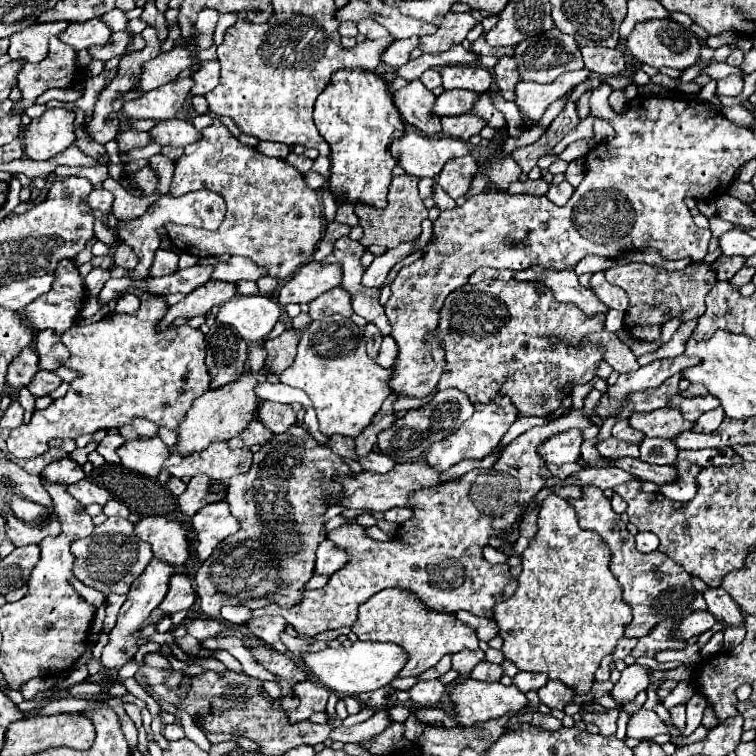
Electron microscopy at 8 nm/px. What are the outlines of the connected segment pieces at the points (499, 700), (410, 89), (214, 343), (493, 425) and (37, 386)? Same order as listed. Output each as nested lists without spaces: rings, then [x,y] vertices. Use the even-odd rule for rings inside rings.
[[[465,678],[457,682],[449,700],[455,708],[455,718],[461,726],[473,726],[475,722],[485,722],[507,714],[509,710],[519,712],[527,706],[527,698],[515,684],[503,686],[501,682],[481,682]]]
[[[419,78],[393,92],[393,104],[397,106],[399,114],[409,124],[425,132],[425,136],[437,136],[441,132],[441,122],[431,112],[433,102],[435,94],[429,88],[425,88],[425,84]]]
[[[213,324],[209,334],[205,336],[207,342],[207,372],[211,376],[211,390],[217,390],[221,386],[227,386],[235,382],[243,372],[245,364],[245,340],[233,330],[233,326],[221,326]]]
[[[495,398],[489,404],[475,404],[475,412],[473,416],[461,424],[461,428],[453,434],[449,434],[447,438],[439,440],[435,446],[431,446],[431,450],[427,454],[421,456],[423,462],[429,462],[429,466],[437,472],[445,472],[449,466],[467,460],[467,458],[483,458],[487,456],[503,438],[503,434],[509,430],[509,426],[515,422],[517,418],[517,408],[509,398]]]
[[[39,370],[35,376],[33,376],[33,380],[31,380],[31,384],[27,386],[29,388],[29,392],[33,394],[33,396],[47,396],[51,390],[55,390],[57,386],[61,384],[61,378],[59,376],[55,376],[55,372],[43,372],[43,370]]]

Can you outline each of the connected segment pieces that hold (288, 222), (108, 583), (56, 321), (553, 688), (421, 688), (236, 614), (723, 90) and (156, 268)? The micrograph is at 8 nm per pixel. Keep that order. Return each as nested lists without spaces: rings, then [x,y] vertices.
[[[219,118],[201,130],[201,138],[185,146],[185,154],[175,162],[171,194],[183,196],[193,190],[213,190],[227,202],[227,214],[217,232],[203,232],[201,228],[181,228],[169,224],[167,236],[173,246],[185,254],[221,256],[239,254],[253,260],[257,266],[267,268],[267,274],[287,280],[309,262],[317,242],[323,236],[321,202],[313,188],[305,184],[303,174],[287,160],[271,158],[251,146],[241,144]]]
[[[107,518],[107,522],[95,526],[87,538],[73,540],[71,552],[77,558],[75,578],[79,578],[87,586],[93,586],[95,590],[101,590],[103,594],[127,592],[133,580],[149,566],[153,558],[149,544],[135,538],[133,524],[125,518]]]
[[[63,258],[55,272],[53,272],[55,280],[53,280],[53,286],[49,292],[41,294],[39,298],[35,298],[31,304],[25,306],[25,318],[27,322],[35,328],[35,330],[45,330],[45,328],[51,328],[55,334],[63,334],[65,330],[69,330],[75,320],[79,318],[79,312],[83,310],[85,306],[85,300],[87,300],[87,288],[85,288],[85,278],[79,274],[77,266],[73,264],[73,260],[67,260]]]
[[[549,680],[543,688],[539,688],[539,698],[549,708],[563,710],[573,700],[573,696],[575,694],[573,690],[569,690],[569,686],[565,686],[563,682],[555,682],[555,680]]]
[[[429,680],[429,682],[417,682],[411,690],[409,690],[409,696],[411,700],[417,704],[417,706],[423,706],[423,708],[429,708],[433,704],[439,702],[439,698],[443,696],[445,692],[445,684],[441,684],[439,680]]]
[[[225,606],[221,610],[221,618],[231,624],[245,624],[251,618],[251,608],[247,606]]]
[[[729,74],[723,80],[717,80],[717,94],[719,96],[739,96],[743,88],[743,78]]]
[[[157,250],[155,252],[155,260],[149,268],[149,276],[167,276],[173,274],[177,270],[177,252],[171,250]]]

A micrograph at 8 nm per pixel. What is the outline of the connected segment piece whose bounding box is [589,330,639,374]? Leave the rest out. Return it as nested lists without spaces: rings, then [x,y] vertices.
[[[601,330],[601,334],[593,334],[593,338],[589,338],[589,342],[601,342],[605,346],[605,362],[611,364],[613,370],[617,370],[619,374],[639,370],[637,356],[631,352],[631,348],[627,344],[623,344],[617,338],[617,334]]]

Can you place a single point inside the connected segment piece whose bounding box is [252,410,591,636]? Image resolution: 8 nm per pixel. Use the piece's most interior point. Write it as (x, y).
(443, 564)

